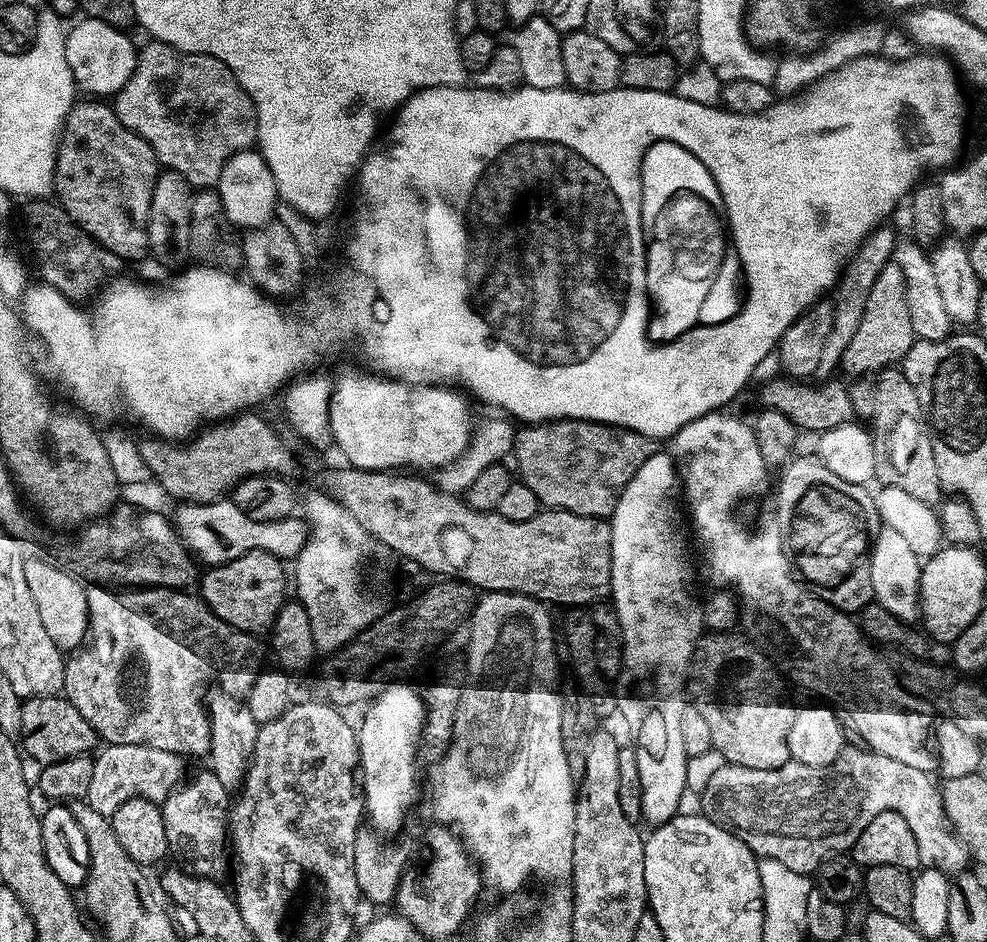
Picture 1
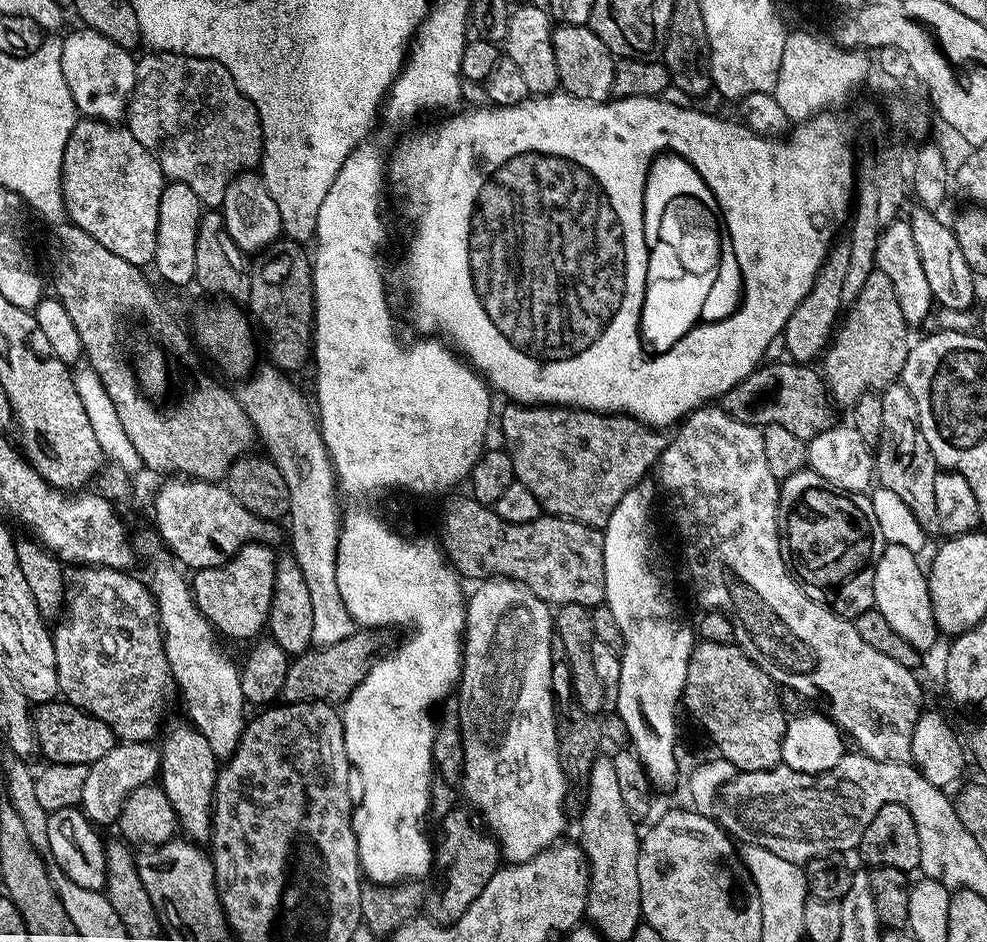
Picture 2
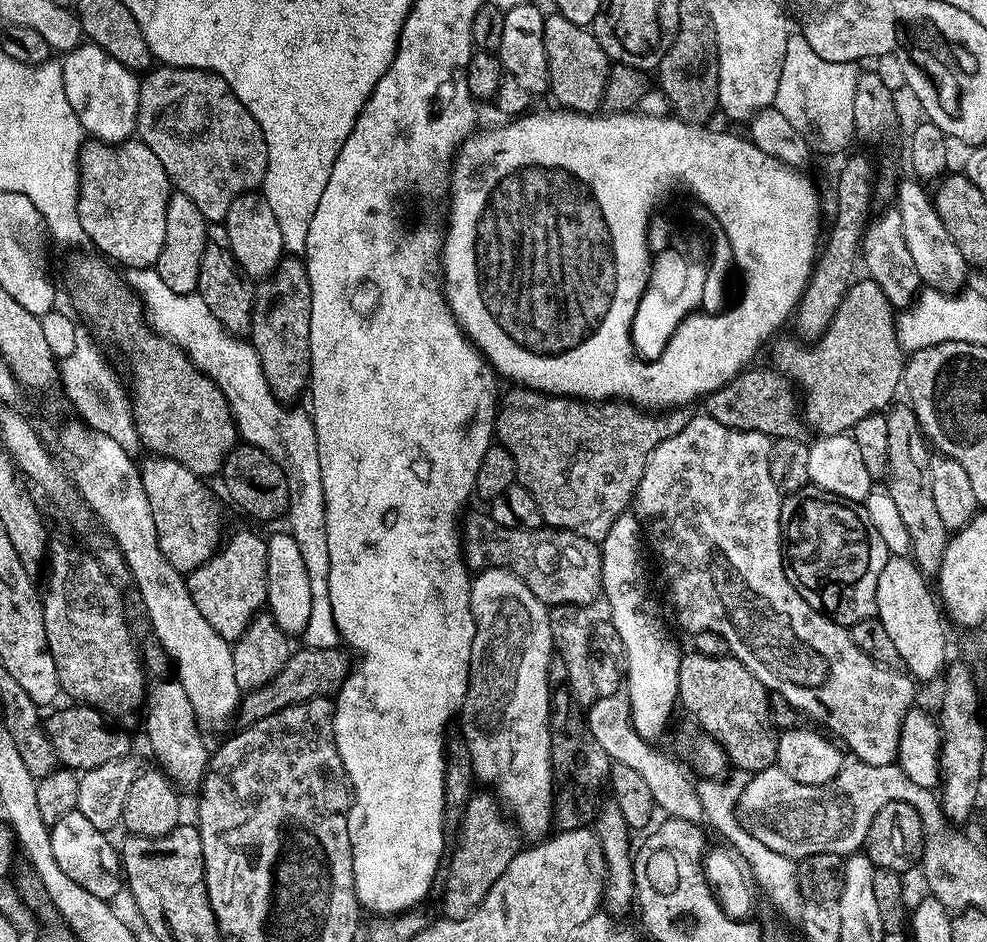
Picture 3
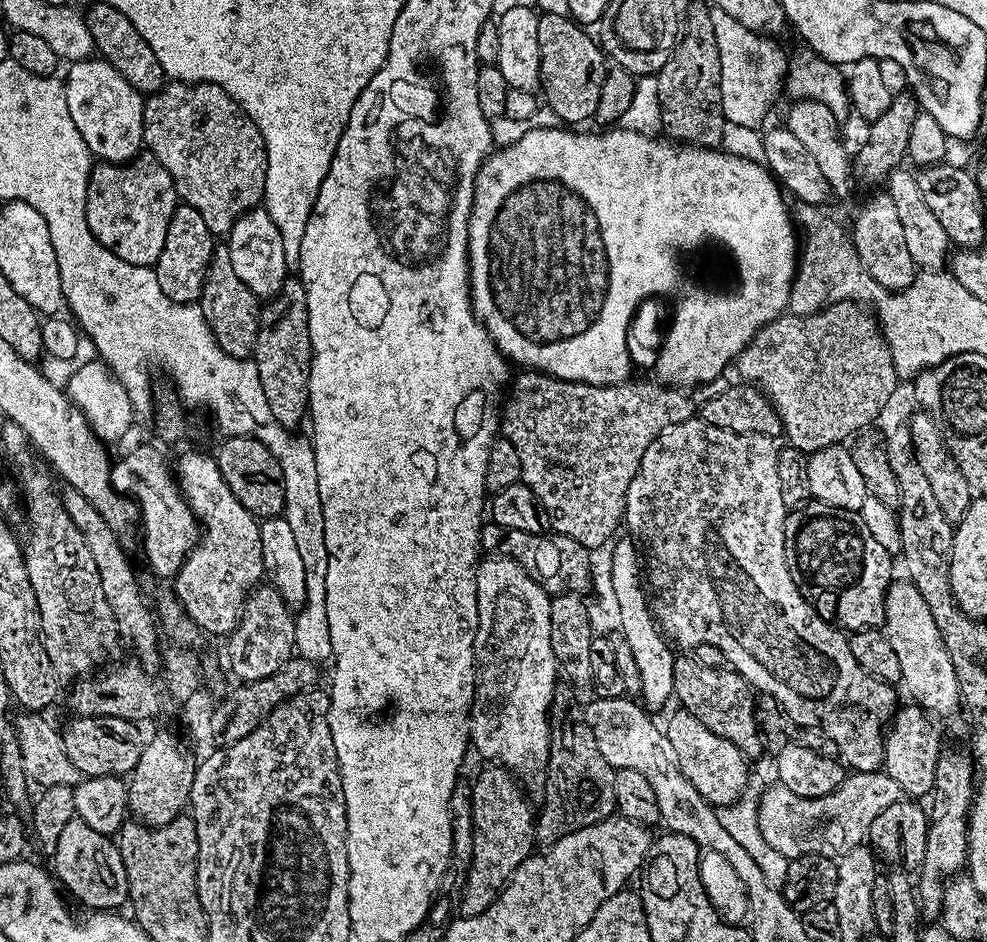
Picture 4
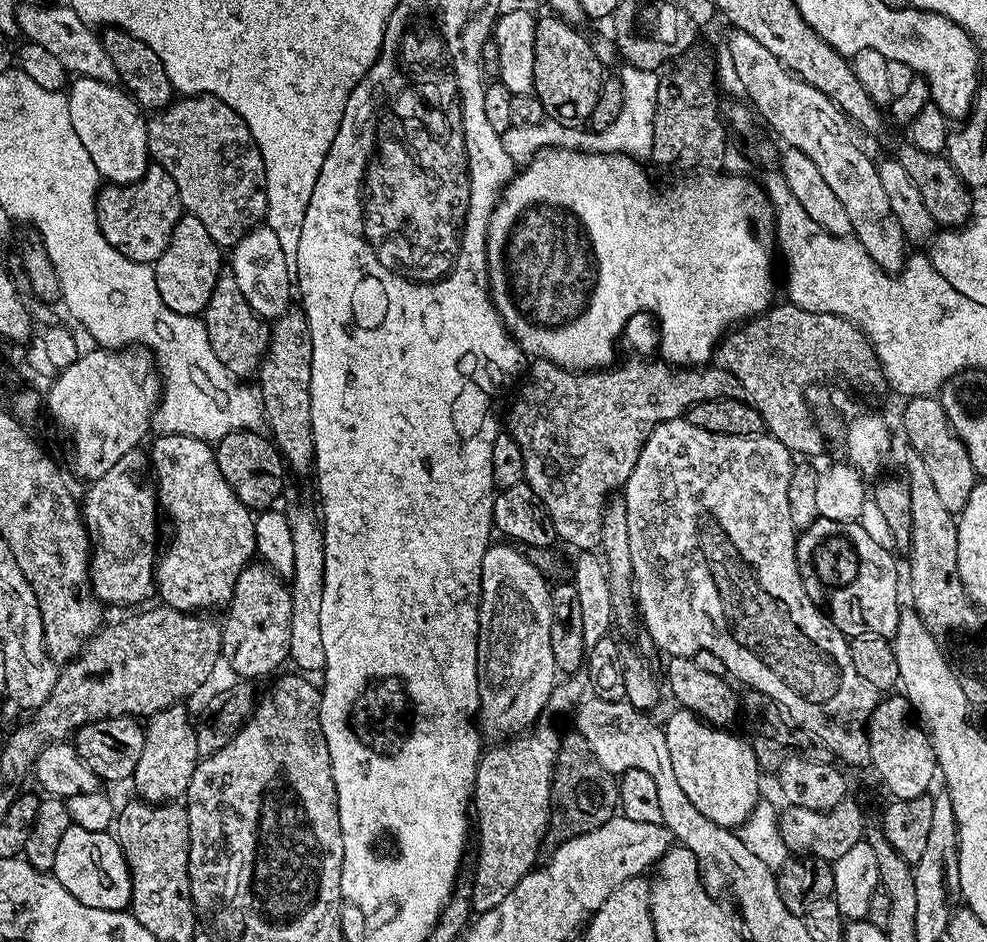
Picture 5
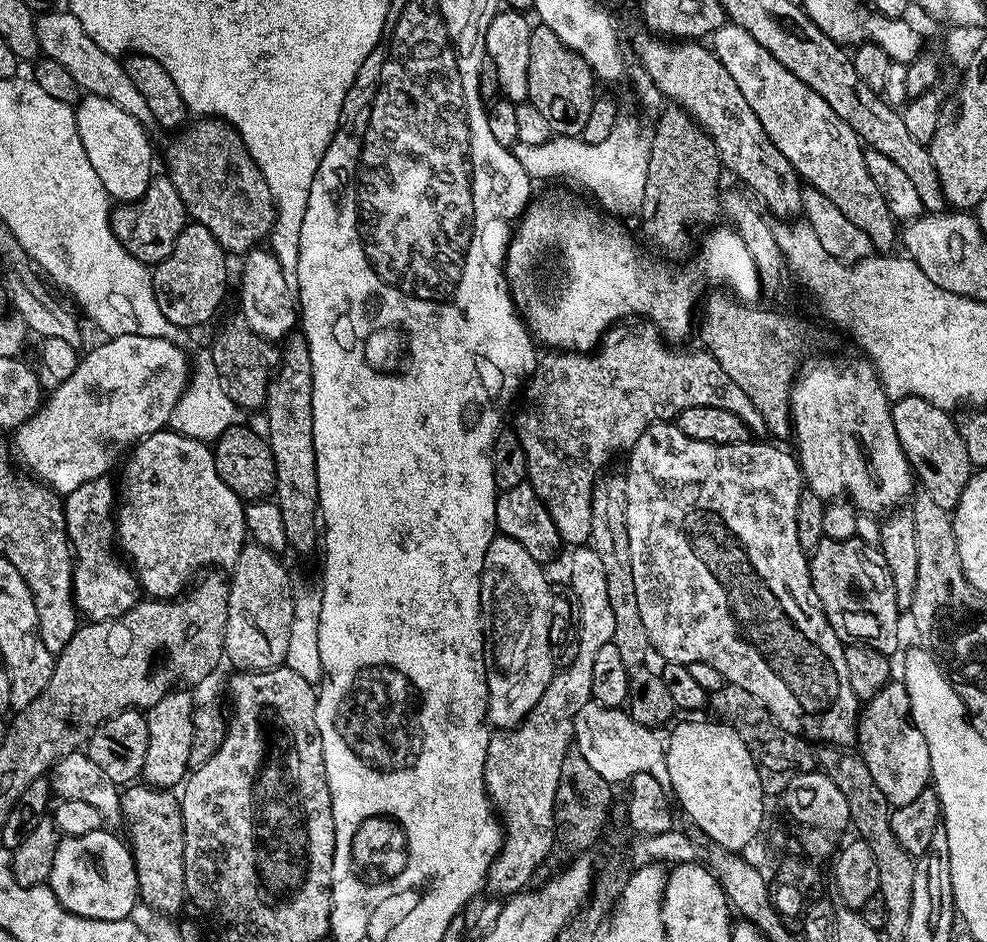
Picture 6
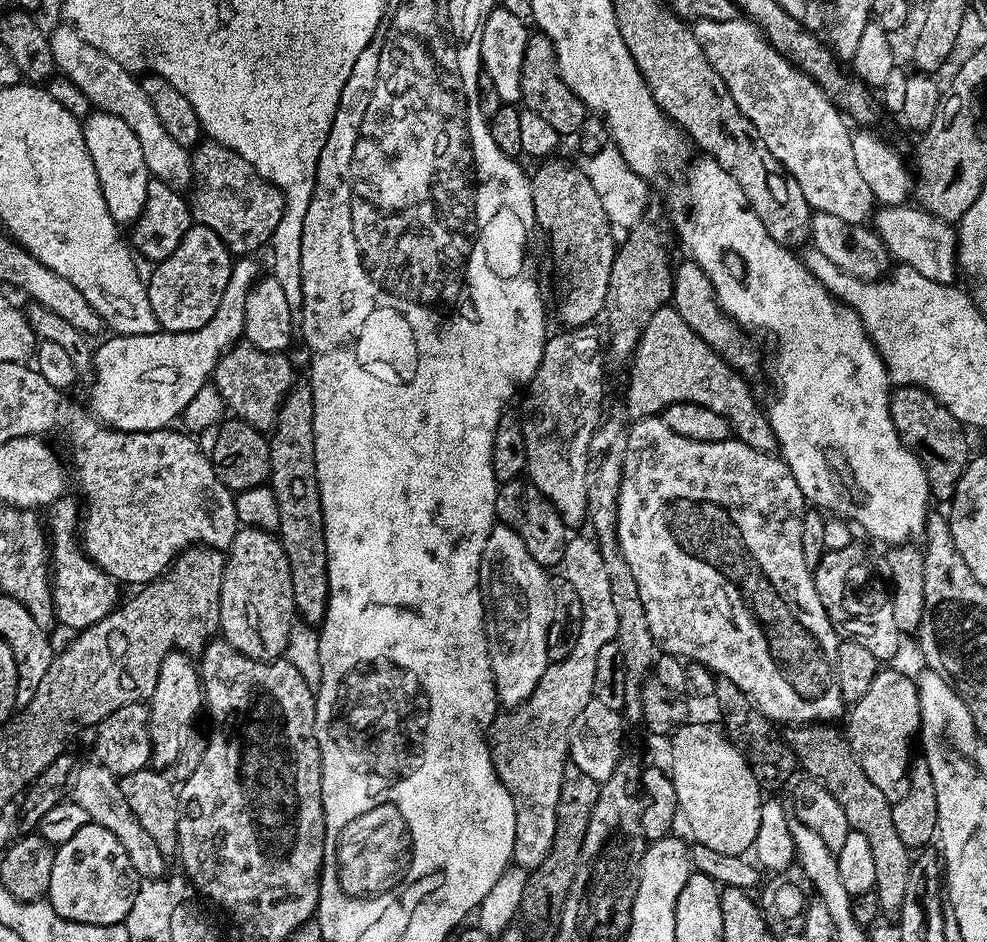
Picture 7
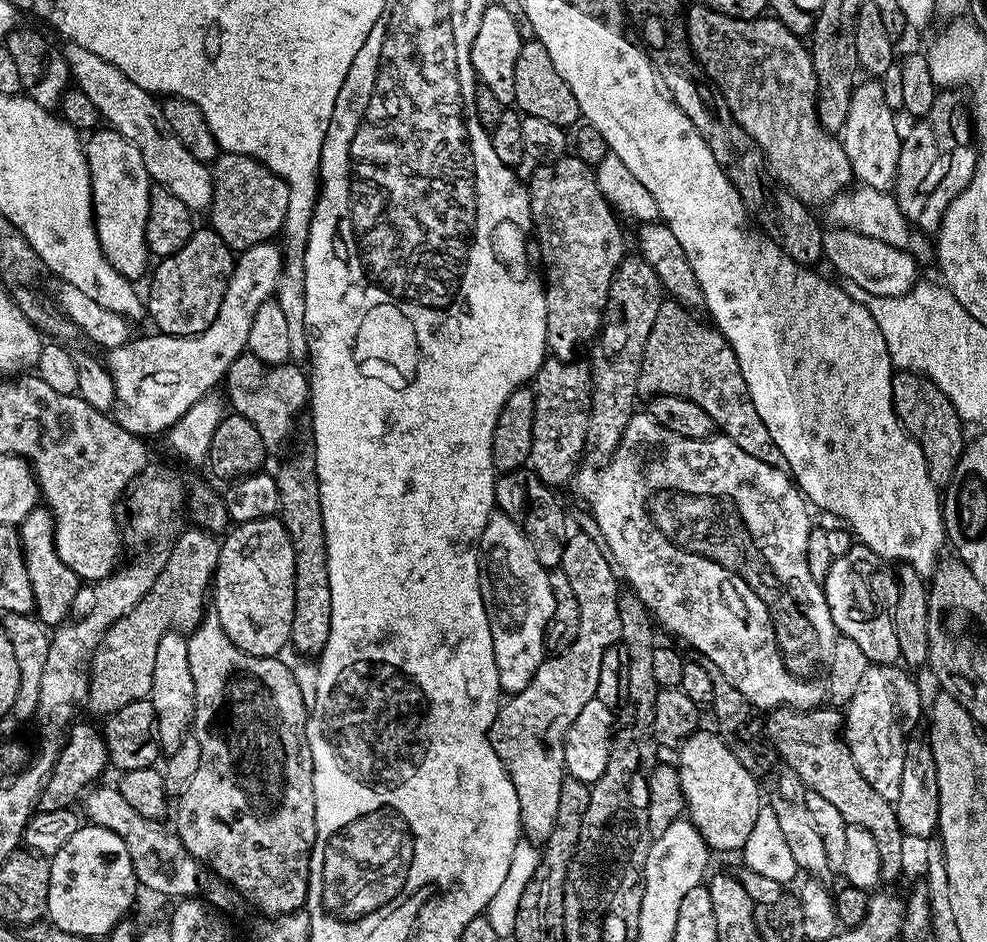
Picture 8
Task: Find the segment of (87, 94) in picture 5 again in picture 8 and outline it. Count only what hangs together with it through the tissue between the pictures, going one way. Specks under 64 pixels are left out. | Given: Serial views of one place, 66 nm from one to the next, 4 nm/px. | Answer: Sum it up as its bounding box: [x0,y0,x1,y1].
[86,126,150,281]

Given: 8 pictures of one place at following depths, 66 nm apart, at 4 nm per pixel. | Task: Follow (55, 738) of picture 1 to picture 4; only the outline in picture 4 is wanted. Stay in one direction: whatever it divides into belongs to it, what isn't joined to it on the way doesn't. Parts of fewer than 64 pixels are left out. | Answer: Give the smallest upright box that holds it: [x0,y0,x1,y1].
[62,716,145,777]

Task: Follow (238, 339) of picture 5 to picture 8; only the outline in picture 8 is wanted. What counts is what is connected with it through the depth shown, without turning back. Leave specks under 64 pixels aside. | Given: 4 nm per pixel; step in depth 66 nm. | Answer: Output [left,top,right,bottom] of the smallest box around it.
[226,354,310,450]

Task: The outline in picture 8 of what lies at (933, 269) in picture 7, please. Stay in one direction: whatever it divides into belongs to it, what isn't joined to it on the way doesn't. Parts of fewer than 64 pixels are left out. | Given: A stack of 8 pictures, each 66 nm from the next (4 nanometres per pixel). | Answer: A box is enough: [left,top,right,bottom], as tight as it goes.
[826,186,934,265]

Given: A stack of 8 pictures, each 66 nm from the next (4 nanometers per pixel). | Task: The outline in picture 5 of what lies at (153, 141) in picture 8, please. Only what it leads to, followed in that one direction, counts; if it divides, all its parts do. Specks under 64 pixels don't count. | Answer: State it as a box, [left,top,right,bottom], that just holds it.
[16,3,116,84]

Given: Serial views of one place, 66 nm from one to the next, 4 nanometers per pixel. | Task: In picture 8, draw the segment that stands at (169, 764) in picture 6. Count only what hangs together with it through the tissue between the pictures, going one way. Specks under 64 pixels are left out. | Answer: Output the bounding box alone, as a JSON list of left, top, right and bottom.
[150,633,196,754]

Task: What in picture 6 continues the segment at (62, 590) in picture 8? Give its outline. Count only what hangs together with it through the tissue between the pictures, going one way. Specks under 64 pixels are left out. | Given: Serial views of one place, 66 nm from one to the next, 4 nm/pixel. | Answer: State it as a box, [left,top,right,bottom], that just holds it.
[63,476,142,622]

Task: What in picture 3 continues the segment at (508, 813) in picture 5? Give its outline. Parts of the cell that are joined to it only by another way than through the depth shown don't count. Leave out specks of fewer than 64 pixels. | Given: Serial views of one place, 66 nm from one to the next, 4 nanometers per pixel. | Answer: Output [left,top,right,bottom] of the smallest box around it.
[443,791,522,920]

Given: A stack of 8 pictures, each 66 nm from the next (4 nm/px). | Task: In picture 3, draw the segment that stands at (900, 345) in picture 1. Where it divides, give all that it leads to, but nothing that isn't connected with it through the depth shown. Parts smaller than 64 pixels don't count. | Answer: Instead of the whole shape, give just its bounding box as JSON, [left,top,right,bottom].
[770,279,906,436]

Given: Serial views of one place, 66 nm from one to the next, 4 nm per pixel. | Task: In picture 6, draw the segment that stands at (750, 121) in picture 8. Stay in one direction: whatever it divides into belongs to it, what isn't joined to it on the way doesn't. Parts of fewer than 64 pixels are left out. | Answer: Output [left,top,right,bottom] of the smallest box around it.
[710,22,898,253]

